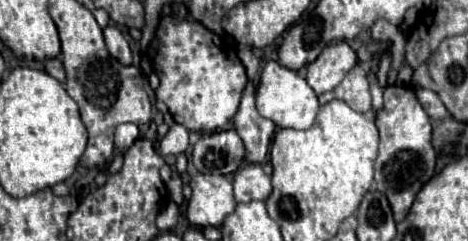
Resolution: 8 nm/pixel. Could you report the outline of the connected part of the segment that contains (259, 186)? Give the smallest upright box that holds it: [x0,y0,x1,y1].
[233,165,271,203]

